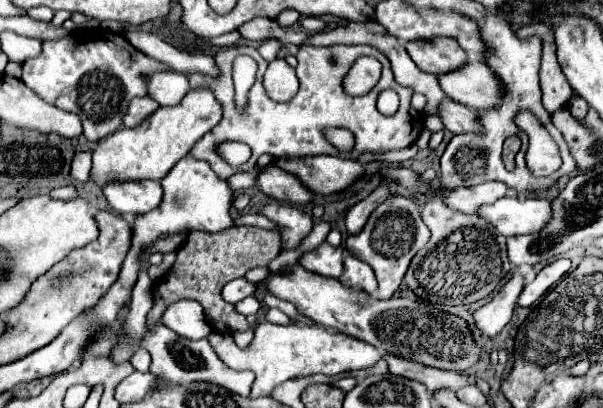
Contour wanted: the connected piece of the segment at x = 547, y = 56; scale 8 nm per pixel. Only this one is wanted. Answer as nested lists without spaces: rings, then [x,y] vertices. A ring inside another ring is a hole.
[[[534,22],[534,24],[518,30],[518,38],[530,38],[536,34],[542,38],[542,66],[540,66],[542,104],[552,114],[558,108],[566,108],[568,100],[574,92],[558,66],[556,46],[554,46],[554,38],[552,38],[550,28],[542,22]],[[538,32],[542,32],[542,34],[538,34]]]

